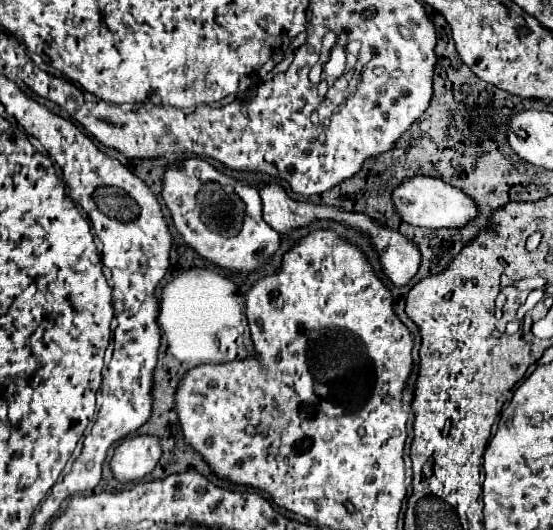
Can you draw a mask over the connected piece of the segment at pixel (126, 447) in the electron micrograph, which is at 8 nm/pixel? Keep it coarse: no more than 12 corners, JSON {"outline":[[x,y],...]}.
{"outline":[[155,436],[127,438],[109,462],[115,480],[147,476],[161,458]]}

